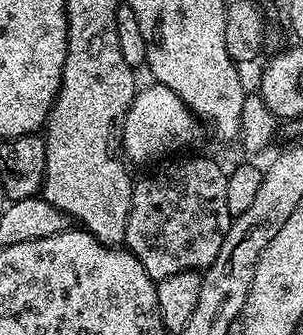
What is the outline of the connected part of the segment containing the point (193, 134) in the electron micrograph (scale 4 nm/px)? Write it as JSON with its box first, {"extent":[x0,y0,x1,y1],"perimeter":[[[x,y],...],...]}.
{"extent":[124,85,205,166],"perimeter":[[[149,85],[149,89],[141,88],[137,92],[124,124],[124,157],[133,166],[144,165],[147,161],[159,162],[175,154],[172,153],[175,149],[184,149],[204,137],[205,126],[201,118],[192,112],[191,107],[183,99],[164,85]]]}

